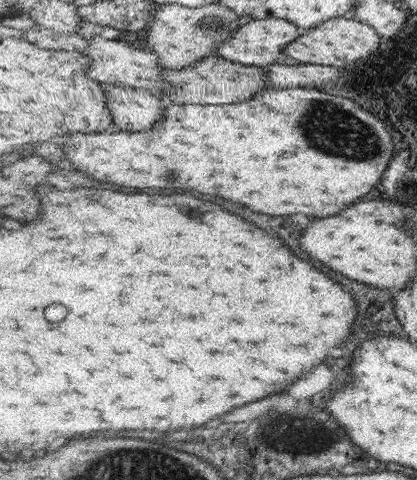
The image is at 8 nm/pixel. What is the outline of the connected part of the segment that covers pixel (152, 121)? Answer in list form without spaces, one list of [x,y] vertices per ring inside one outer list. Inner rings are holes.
[[[109,86],[107,97],[117,128],[131,132],[153,130],[169,108],[168,103],[147,88]]]

